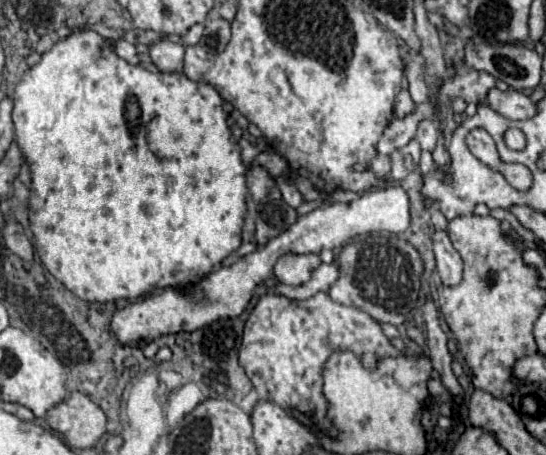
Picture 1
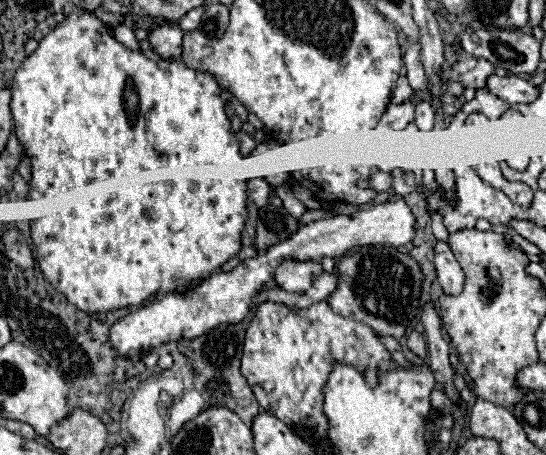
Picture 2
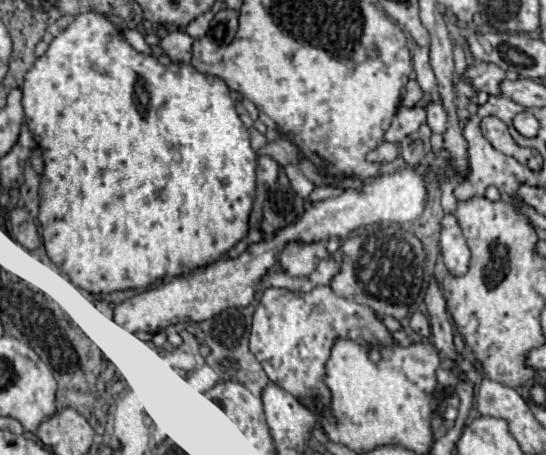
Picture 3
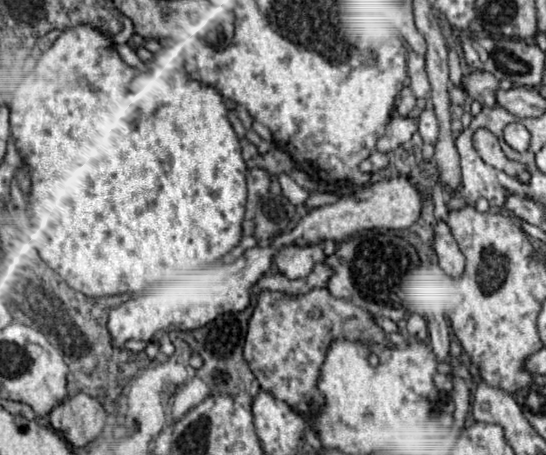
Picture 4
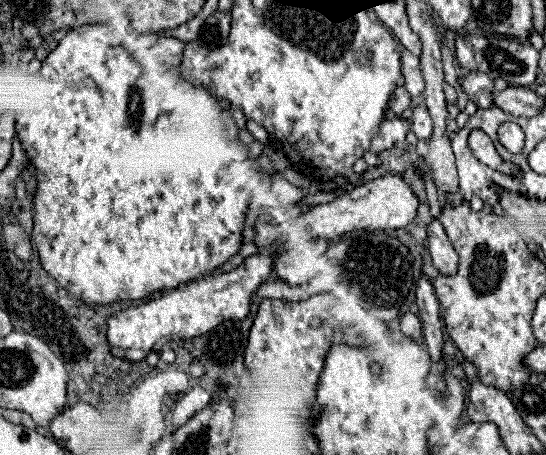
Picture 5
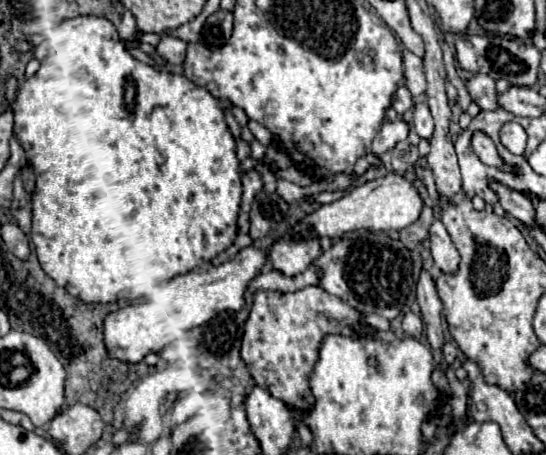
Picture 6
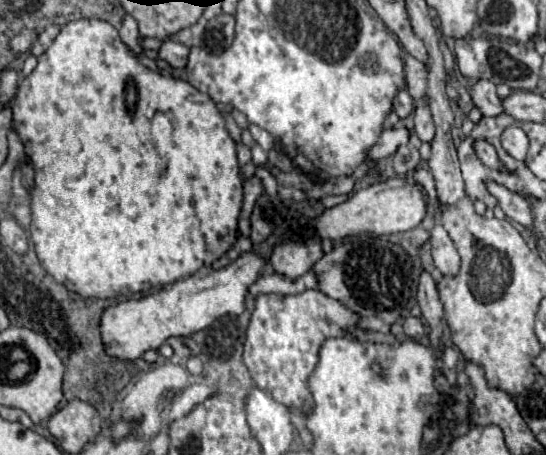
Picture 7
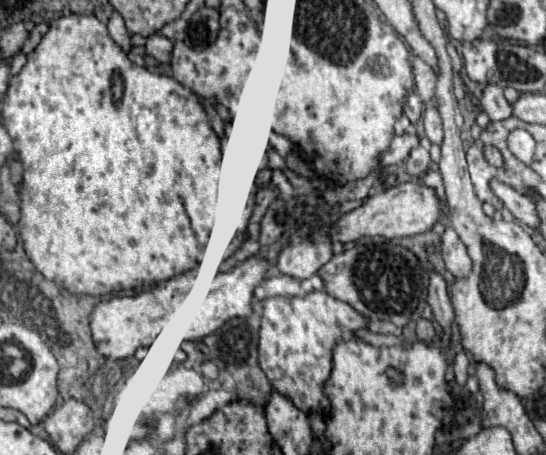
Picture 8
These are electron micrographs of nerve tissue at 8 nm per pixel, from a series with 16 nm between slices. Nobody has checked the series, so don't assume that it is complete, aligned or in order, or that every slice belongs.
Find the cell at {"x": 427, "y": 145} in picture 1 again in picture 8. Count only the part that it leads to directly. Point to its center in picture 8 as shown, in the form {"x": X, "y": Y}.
{"x": 433, "y": 123}

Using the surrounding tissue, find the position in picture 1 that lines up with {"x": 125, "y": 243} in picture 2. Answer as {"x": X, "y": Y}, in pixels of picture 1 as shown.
{"x": 124, "y": 237}

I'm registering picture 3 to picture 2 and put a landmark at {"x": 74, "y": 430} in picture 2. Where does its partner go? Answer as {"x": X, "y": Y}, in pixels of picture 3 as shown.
{"x": 62, "y": 427}

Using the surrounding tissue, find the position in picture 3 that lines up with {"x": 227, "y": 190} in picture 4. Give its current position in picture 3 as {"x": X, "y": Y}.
{"x": 236, "y": 179}

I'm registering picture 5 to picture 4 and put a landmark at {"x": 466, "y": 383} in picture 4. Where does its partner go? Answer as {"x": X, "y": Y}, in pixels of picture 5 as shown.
{"x": 460, "y": 383}

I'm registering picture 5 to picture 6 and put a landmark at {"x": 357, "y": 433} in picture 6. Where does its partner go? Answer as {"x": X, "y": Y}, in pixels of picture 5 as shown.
{"x": 361, "y": 441}

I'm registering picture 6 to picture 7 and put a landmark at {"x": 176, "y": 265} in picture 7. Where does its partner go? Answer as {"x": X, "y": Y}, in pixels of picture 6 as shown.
{"x": 174, "y": 261}

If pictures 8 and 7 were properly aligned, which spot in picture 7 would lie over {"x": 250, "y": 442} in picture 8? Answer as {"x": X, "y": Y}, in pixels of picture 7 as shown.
{"x": 229, "y": 435}

